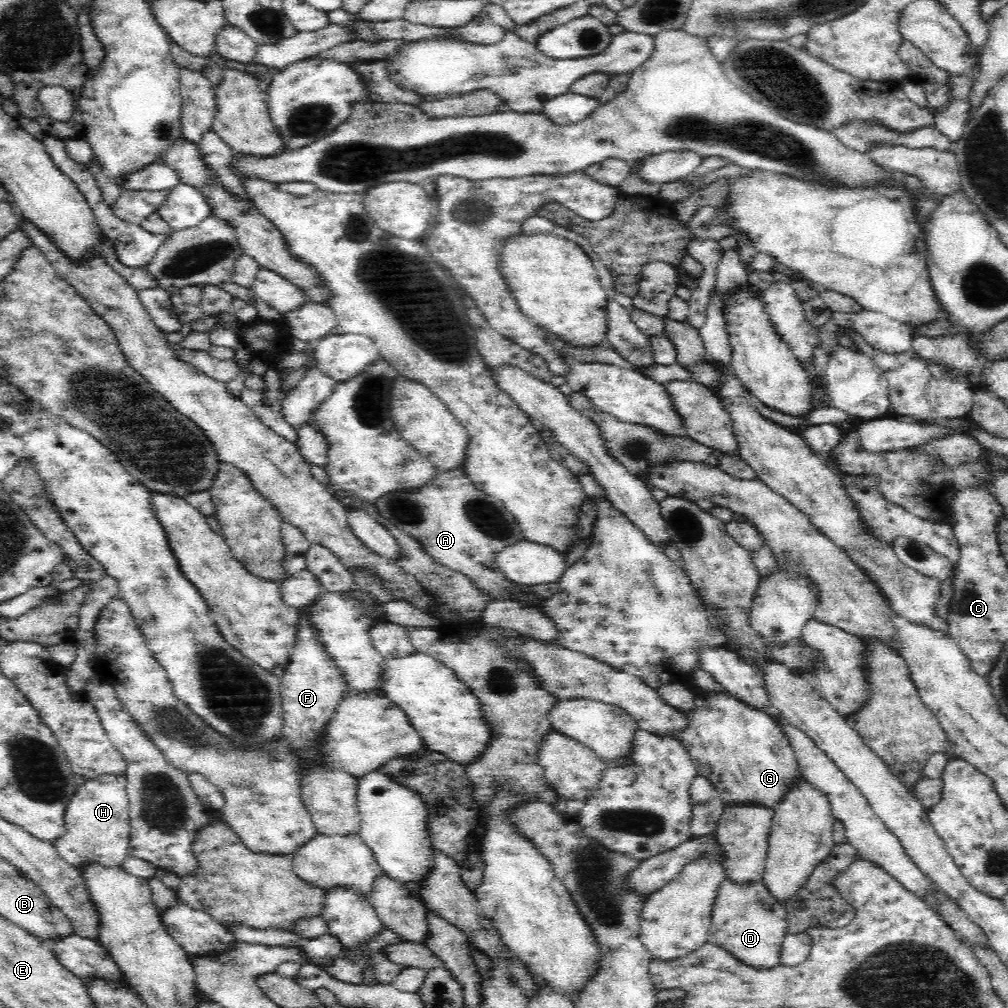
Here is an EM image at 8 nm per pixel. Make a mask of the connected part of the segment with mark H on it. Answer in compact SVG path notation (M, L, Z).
M120 773L104 774L96 780L86 780L78 786L66 812L66 823L70 834L54 844L57 853L68 864L81 871L88 870L92 866L101 866L108 870L124 870L132 832L126 784L126 774Z

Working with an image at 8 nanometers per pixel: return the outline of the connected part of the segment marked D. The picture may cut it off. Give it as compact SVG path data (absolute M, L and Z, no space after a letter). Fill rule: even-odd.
M726 878L723 890L718 894L718 900L712 912L712 924L708 933L707 941L720 945L727 950L734 958L740 960L744 965L756 970L772 970L782 968L782 946L788 937L787 912L782 904L777 904L775 900L764 889L761 882L754 887L740 889L731 880Z

